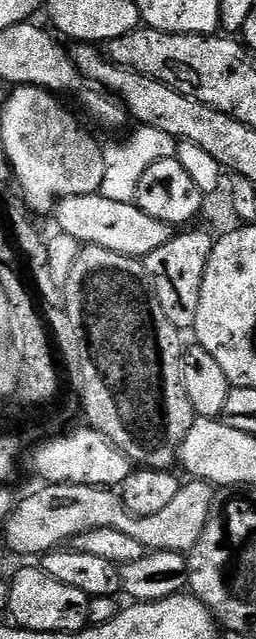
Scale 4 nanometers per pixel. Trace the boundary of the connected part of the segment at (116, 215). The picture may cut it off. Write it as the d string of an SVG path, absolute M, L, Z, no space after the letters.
M101 193L59 199L52 218L58 222L57 230L75 239L78 244L112 249L112 253L120 253L133 259L145 260L147 255L156 253L160 245L168 245L168 241L176 234L171 224L156 221L156 217L148 217L148 213L144 213L137 202L112 201Z

